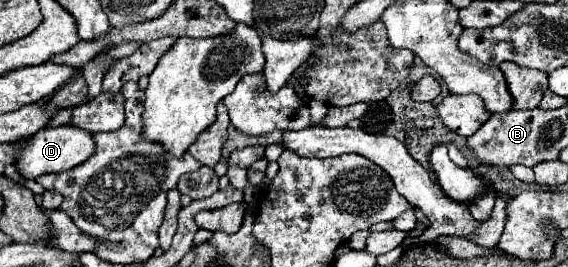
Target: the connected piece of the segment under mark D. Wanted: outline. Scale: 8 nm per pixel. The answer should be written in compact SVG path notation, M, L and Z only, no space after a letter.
M72 124L60 126L60 128L50 128L50 130L40 130L38 134L34 134L32 140L22 140L22 142L24 142L24 146L18 152L16 168L28 180L34 180L48 172L70 170L70 168L86 162L88 156L92 156L96 152L96 142L94 142L92 134L88 134L86 130L80 130Z

